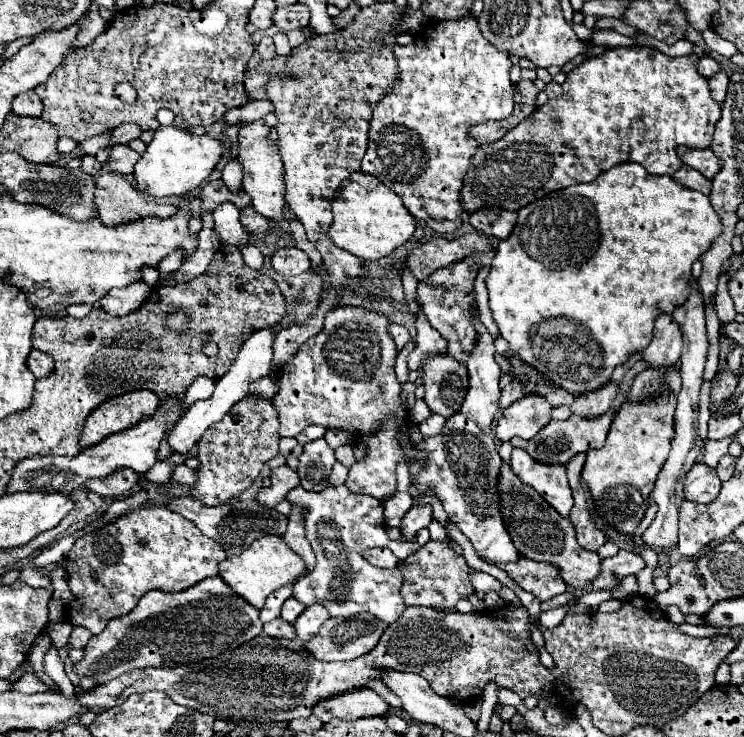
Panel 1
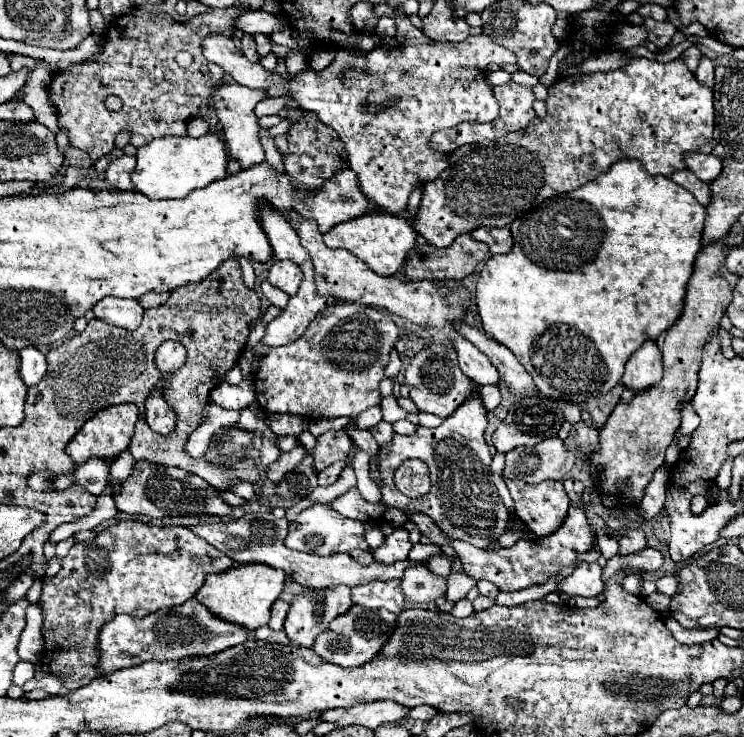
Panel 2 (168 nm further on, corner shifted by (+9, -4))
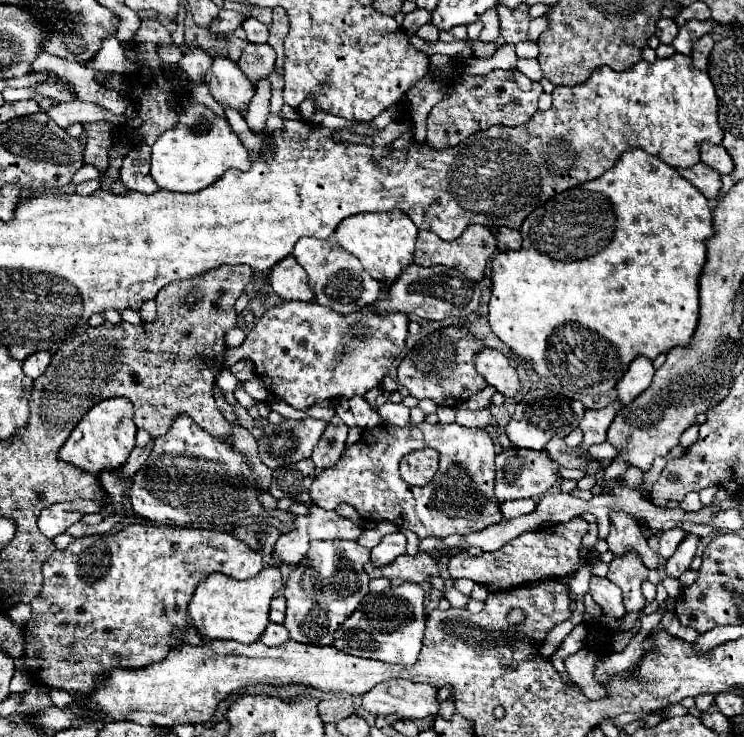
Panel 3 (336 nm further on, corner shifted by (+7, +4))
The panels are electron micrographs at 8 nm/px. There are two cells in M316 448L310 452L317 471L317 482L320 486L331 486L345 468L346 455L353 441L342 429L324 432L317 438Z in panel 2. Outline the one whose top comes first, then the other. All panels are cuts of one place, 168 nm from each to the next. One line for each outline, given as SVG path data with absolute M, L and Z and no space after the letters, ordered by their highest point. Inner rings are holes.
M342 429L324 432L317 438L316 448L310 452L317 472L324 470L334 462L345 461L353 441Z
M334 462L334 464L327 466L324 470L317 472L317 482L320 486L331 486L335 484L336 480L340 476L340 473L343 472L346 462Z

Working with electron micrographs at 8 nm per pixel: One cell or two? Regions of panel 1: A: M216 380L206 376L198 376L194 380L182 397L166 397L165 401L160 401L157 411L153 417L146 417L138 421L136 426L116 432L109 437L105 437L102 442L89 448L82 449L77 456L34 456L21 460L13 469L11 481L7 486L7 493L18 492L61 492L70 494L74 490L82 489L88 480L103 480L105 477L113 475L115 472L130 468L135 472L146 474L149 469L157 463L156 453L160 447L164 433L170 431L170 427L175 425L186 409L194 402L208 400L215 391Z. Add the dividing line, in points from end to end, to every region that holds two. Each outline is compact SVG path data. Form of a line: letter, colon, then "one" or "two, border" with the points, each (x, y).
A: one

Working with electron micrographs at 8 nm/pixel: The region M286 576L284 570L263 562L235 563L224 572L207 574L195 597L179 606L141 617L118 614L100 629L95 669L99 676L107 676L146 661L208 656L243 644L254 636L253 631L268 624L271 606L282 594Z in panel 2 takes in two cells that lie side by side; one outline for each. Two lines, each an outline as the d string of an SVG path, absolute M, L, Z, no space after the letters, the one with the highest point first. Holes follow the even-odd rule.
M263 562L235 563L235 566L224 572L207 574L204 584L196 592L195 597L222 620L235 622L256 631L268 624L271 618L271 606L282 594L286 576L284 570L269 567Z
M192 597L179 606L163 608L146 616L118 614L113 620L104 624L98 636L95 669L99 676L107 676L146 661L165 662L186 657L208 656L243 644L253 636L253 630L235 622L222 620L212 614L196 597Z

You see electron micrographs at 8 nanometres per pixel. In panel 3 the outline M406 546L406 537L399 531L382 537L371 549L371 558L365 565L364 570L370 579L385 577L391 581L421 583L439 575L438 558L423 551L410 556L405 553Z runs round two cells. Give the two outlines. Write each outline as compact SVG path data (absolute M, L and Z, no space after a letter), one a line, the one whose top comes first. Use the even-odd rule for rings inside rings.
M396 531L382 537L380 543L371 549L371 558L369 563L374 567L381 568L387 564L394 563L399 556L403 556L406 552L407 541L402 533Z
M419 551L418 555L410 556L404 553L394 560L394 563L376 568L372 563L366 563L365 572L370 579L388 578L405 582L427 582L433 575L439 575L439 563L434 555Z

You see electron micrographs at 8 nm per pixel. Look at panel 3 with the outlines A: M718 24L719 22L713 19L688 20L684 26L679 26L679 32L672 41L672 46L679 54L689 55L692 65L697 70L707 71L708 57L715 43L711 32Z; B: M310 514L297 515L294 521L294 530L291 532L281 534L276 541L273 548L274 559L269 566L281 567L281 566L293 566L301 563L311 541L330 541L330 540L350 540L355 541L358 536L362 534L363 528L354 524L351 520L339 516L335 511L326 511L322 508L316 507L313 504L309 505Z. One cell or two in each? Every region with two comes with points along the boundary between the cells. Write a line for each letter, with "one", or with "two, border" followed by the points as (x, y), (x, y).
A: two, border (710, 34), (701, 35), (691, 45), (690, 54)
B: one

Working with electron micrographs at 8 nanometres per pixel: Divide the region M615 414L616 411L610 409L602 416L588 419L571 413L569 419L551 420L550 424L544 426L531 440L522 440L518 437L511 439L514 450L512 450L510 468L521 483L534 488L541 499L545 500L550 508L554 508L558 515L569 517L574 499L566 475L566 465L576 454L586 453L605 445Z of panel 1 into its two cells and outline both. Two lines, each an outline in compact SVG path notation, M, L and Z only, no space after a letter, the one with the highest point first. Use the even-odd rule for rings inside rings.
M610 409L602 416L588 419L571 413L569 419L563 421L551 420L543 429L538 432L531 440L522 440L521 438L511 439L511 445L514 448L524 450L533 460L545 465L567 465L569 460L576 454L586 453L589 450L602 448L610 430L611 422L616 411Z
M519 448L512 450L510 468L521 483L534 488L558 515L569 517L574 506L566 465L541 464Z

